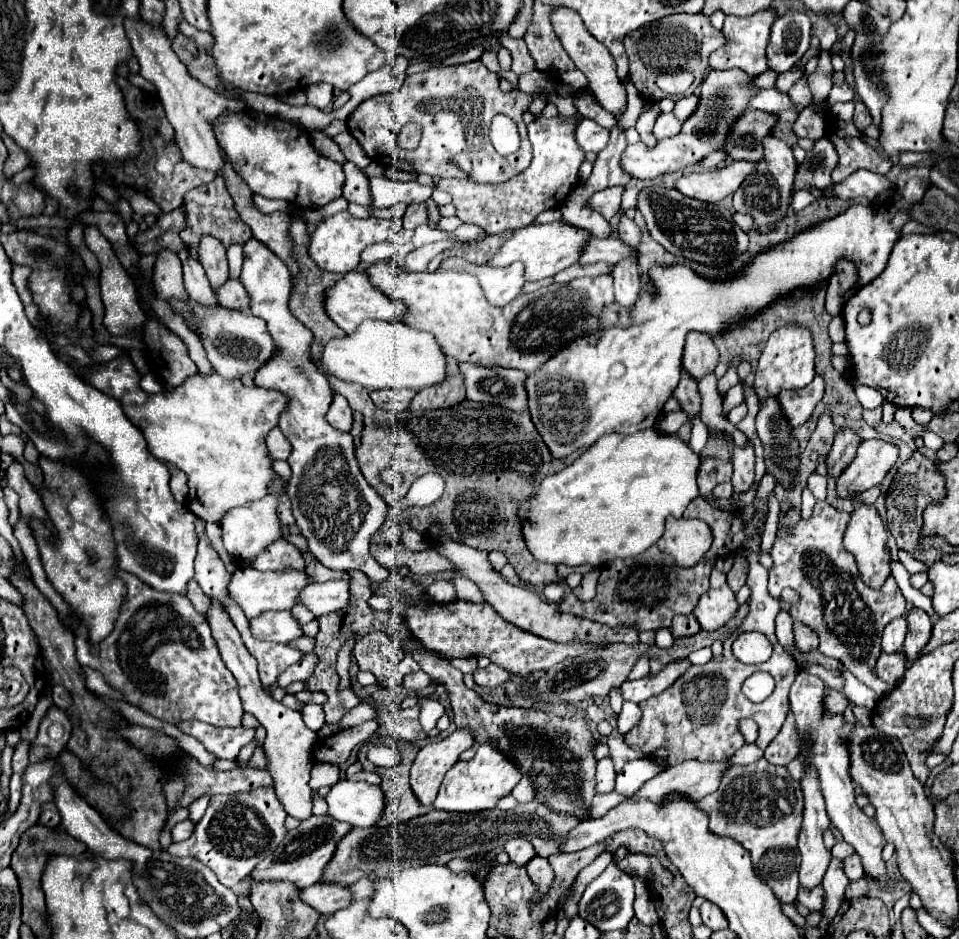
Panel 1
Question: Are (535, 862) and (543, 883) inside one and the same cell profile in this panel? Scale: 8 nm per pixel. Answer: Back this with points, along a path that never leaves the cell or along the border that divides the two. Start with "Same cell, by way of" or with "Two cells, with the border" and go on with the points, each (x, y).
Same cell, by way of (536, 874)

